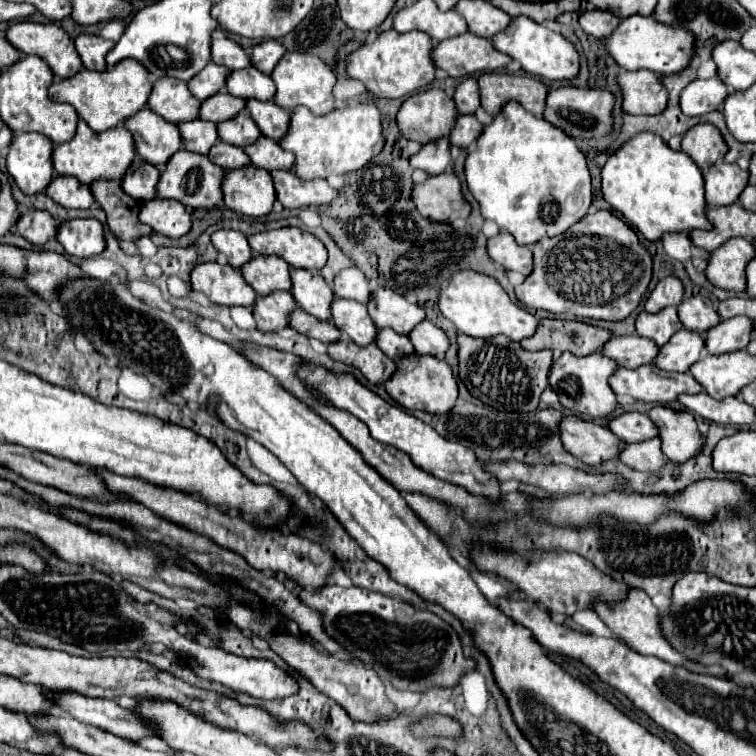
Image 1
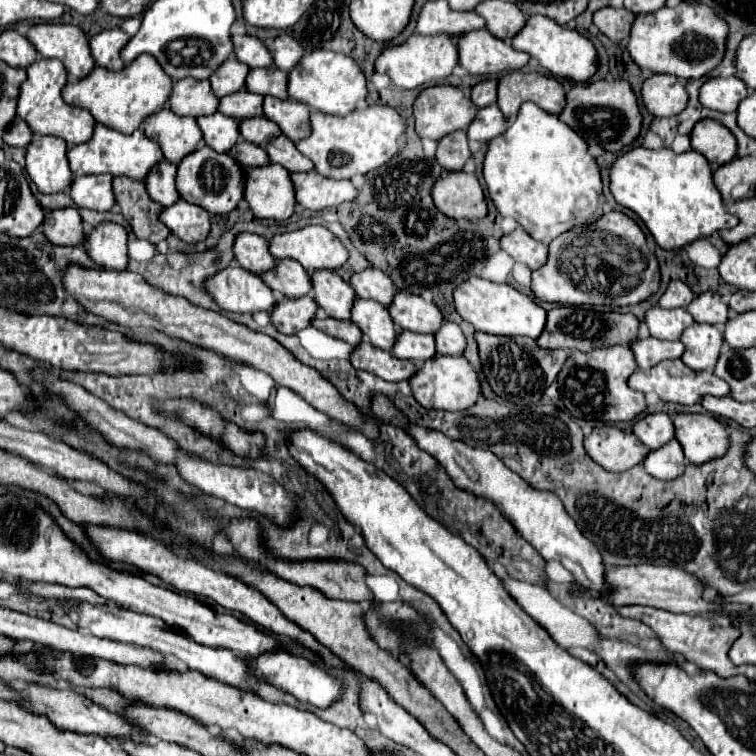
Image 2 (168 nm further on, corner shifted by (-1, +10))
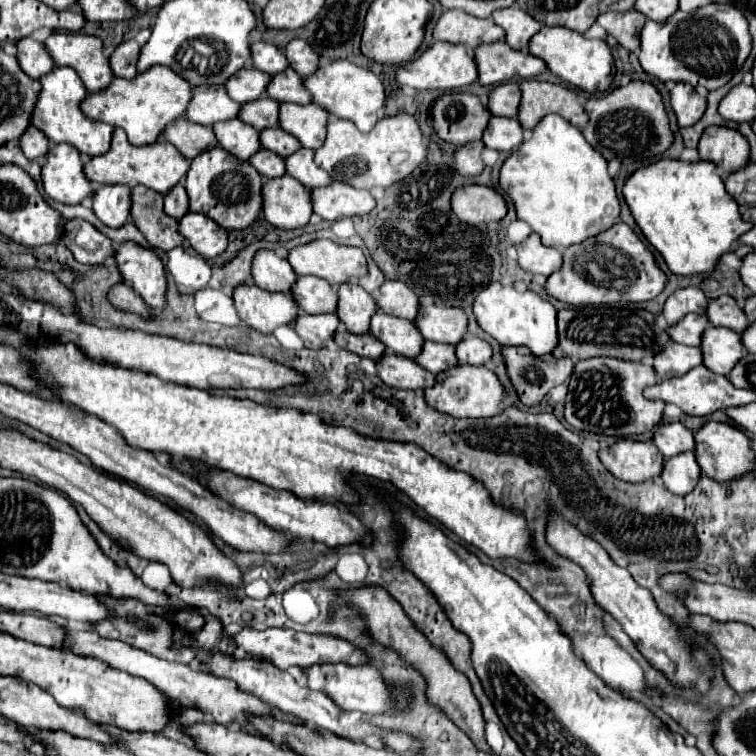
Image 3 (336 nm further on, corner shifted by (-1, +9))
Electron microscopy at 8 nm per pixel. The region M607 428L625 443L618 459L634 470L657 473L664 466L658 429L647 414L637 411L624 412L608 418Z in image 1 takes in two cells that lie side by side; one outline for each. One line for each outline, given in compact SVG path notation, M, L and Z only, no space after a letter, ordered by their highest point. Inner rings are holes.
M637 411L624 412L608 418L607 428L624 443L643 442L658 436L658 429L647 414Z
M658 437L643 442L625 443L617 458L626 466L646 473L657 473L666 461Z

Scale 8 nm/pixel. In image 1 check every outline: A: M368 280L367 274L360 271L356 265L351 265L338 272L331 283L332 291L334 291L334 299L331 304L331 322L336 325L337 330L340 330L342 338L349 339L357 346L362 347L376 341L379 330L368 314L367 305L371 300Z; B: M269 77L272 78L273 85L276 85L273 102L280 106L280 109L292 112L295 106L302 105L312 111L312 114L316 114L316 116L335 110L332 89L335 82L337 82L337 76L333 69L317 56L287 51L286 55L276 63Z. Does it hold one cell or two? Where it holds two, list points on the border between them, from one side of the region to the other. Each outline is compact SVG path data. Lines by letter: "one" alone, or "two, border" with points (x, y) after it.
A: two, border (334, 297), (355, 299), (366, 305)
B: one

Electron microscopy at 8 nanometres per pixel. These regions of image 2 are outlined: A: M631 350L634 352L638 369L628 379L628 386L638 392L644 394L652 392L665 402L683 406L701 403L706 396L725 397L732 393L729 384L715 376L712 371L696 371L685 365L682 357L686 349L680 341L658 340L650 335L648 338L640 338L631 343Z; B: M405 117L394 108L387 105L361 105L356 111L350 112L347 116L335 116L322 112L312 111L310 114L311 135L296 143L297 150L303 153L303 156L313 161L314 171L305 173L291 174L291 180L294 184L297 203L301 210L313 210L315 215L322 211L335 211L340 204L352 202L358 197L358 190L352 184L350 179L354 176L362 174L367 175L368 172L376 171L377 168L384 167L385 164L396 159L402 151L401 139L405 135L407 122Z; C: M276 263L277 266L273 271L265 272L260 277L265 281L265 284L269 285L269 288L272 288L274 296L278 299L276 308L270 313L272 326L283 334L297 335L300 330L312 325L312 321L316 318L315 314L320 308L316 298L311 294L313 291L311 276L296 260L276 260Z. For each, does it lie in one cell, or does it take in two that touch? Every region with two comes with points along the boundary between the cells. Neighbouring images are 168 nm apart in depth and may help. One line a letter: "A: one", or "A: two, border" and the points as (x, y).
A: two, border (681, 359), (665, 359), (648, 371), (638, 369)
B: two, border (314, 171), (316, 170), (334, 179), (349, 179)
C: two, border (310, 294), (302, 295), (299, 298), (284, 297), (278, 300)

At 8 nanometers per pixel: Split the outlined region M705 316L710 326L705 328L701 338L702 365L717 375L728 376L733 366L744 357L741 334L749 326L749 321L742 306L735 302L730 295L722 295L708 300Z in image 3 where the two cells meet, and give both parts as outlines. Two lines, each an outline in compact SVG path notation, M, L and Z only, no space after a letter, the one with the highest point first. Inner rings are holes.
M722 295L708 300L705 316L710 325L732 329L739 334L743 334L750 323L742 306L737 304L730 295Z
M725 327L705 328L701 338L702 365L717 375L728 376L744 357L741 334Z

